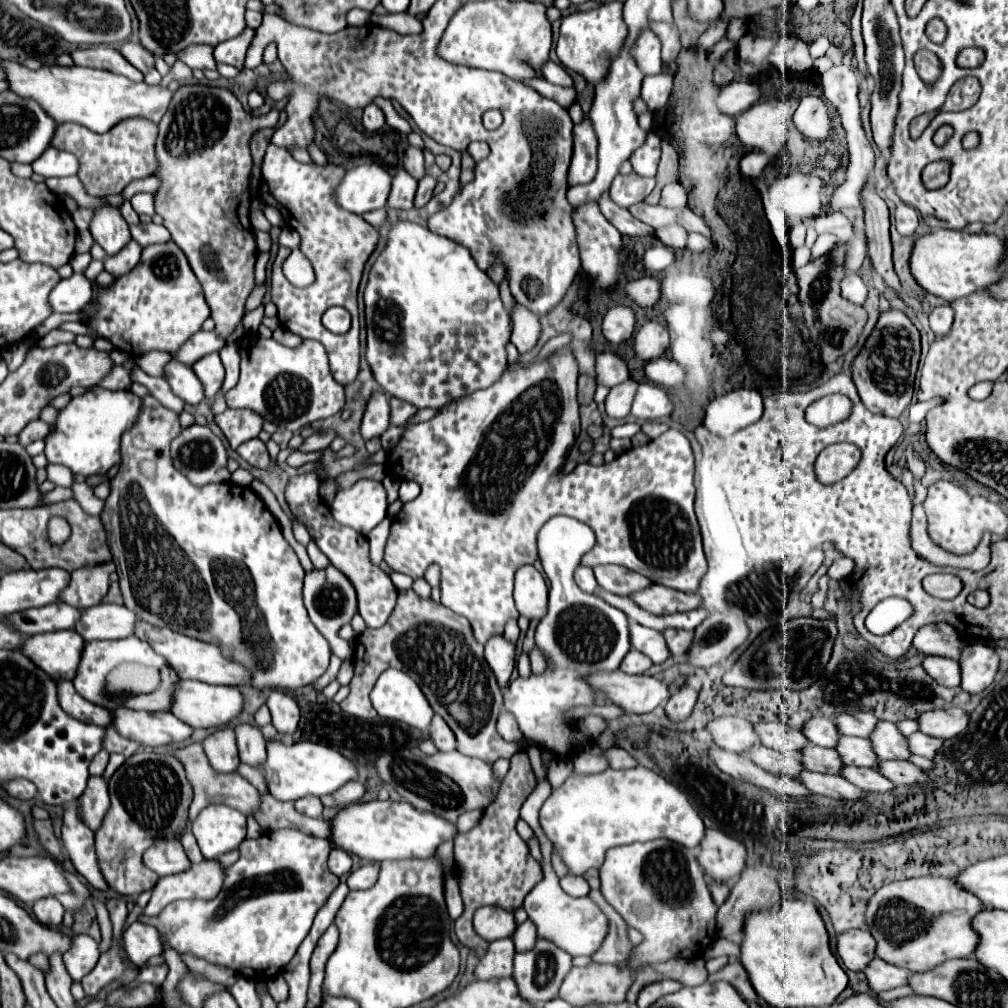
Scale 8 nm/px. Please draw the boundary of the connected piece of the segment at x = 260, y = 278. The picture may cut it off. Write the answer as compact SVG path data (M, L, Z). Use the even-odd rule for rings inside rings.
M263 252L259 253L257 255L257 261L256 261L256 286L260 286L260 284L264 284L264 268L266 268L266 265L270 259L270 253L269 252Z

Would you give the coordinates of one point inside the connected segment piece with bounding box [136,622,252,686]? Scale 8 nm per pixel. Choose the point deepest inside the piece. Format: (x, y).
(194, 659)

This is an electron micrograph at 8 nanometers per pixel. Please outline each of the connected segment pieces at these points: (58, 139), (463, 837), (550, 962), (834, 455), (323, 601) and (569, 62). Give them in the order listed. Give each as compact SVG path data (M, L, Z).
M128 118L116 124L110 132L98 136L92 130L86 130L82 124L68 122L58 126L60 130L54 136L52 146L60 150L68 150L78 156L80 170L78 178L82 180L84 188L92 196L108 196L120 194L132 180L142 180L156 174L158 160L156 160L156 132L158 126L144 118Z
M526 752L512 756L510 770L502 782L500 794L494 804L486 808L480 824L466 834L458 834L454 840L454 864L458 870L458 886L464 900L464 914L454 922L454 932L462 946L470 948L478 960L484 958L488 942L474 932L472 916L482 906L500 906L504 910L516 910L522 906L526 894L542 878L542 868L528 852L526 842L516 834L516 820L520 818L520 806L536 786L534 772L530 768Z
M540 936L536 938L536 944L532 950L516 952L514 956L514 976L516 976L518 990L530 1002L546 1002L546 1000L556 998L560 984L564 976L568 976L570 970L572 970L572 958L564 950L560 950L556 944Z
M840 442L840 444L826 446L826 448L818 454L818 458L816 458L816 462L814 462L816 478L818 478L822 484L826 484L826 486L828 486L828 484L834 484L834 482L846 478L846 476L854 470L854 466L856 466L856 462L859 462L860 458L861 452L854 444Z
M332 564L324 570L316 570L316 568L310 570L304 578L304 604L306 604L306 610L308 610L308 616L310 616L312 624L328 640L332 652L342 660L350 660L352 650L350 650L348 642L338 638L338 630L344 624L348 624L352 620L352 616L358 612L356 590L352 588L352 582L348 580L348 576L344 576L344 572L340 572Z
M608 2L588 12L574 12L562 18L560 36L556 42L556 54L562 66L582 74L592 84L598 84L610 66L612 56L620 50L626 38L626 24L622 20L622 2Z

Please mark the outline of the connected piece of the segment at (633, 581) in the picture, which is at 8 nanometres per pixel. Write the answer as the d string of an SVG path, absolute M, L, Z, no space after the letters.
M608 564L608 566L594 566L594 576L598 578L598 584L618 596L628 596L636 590L642 590L650 584L650 580L634 570L628 570L624 566Z

